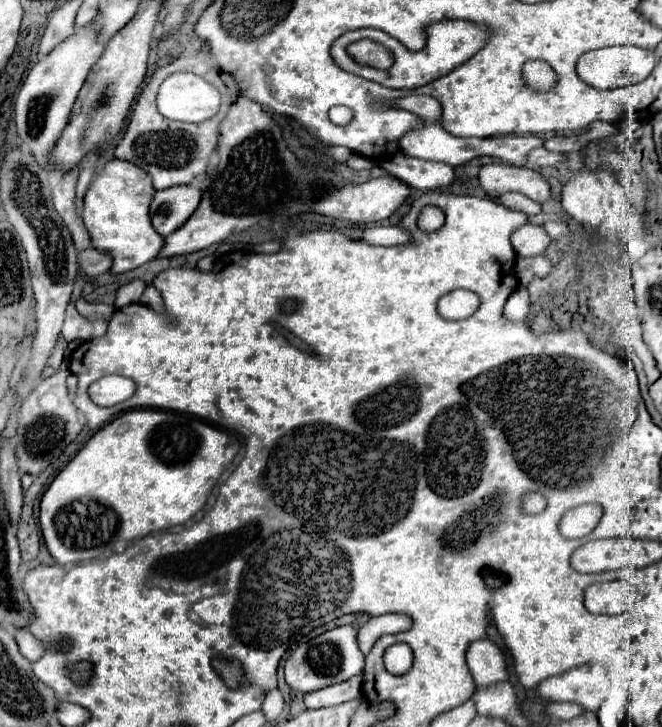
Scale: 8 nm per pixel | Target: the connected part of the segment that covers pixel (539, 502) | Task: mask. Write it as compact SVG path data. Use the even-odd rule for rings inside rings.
M527 493L521 501L521 509L527 513L527 515L535 515L535 513L541 513L545 509L545 497L541 497L541 493Z

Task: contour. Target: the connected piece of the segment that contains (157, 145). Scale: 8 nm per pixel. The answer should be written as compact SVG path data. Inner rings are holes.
M199 53L193 57L181 55L181 57L173 59L171 63L159 67L151 75L149 83L145 83L143 91L139 93L139 97L131 109L131 117L129 117L129 125L127 125L129 131L125 131L125 135L117 141L115 157L131 161L131 163L139 165L141 169L145 169L153 177L153 185L157 191L163 191L163 189L169 189L175 185L191 185L191 179L195 179L197 175L203 175L207 171L207 161L219 145L221 121L229 113L231 103L235 103L235 99L237 99L237 93L231 93L231 89L225 83L231 83L231 81L225 81L225 75L219 75L219 69L209 65L209 57L205 53ZM175 71L189 71L195 75L203 75L205 81L219 87L223 103L221 103L219 113L213 119L203 121L203 123L181 123L181 121L171 121L171 119L161 117L161 113L157 111L157 105L155 105L155 95L157 95L157 89L163 83L163 79Z

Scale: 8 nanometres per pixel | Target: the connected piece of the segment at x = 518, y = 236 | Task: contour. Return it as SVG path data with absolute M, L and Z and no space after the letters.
M523 225L511 235L511 245L517 251L517 255L525 255L525 257L527 255L539 255L549 247L551 237L545 235L545 239L541 239L541 237L537 239L535 227L537 225Z

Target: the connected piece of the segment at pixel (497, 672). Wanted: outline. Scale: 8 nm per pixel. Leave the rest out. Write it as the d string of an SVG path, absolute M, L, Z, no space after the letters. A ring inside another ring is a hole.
M479 639L471 641L467 649L467 665L469 671L479 687L507 681L507 663L503 651L489 639ZM481 655L485 655L485 661L481 661ZM479 657L479 659L475 659Z

